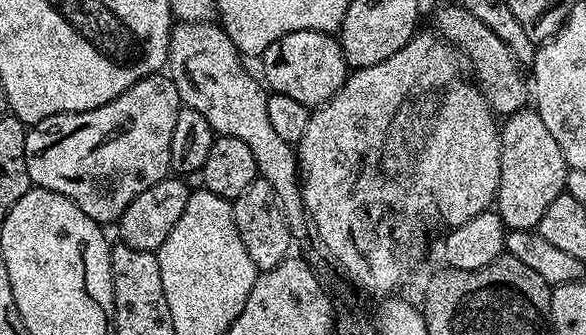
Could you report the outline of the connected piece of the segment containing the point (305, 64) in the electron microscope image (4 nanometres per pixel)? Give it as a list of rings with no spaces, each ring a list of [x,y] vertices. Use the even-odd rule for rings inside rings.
[[[298,31],[289,33],[269,49],[261,57],[263,75],[261,79],[274,94],[293,97],[293,101],[301,101],[309,109],[332,99],[347,80],[349,68],[338,38],[326,31]]]

